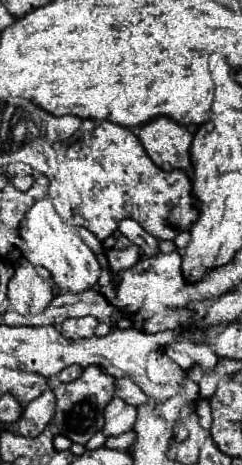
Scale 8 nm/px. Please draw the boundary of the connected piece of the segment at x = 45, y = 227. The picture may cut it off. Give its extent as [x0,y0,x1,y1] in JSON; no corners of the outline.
[16,197,100,293]

